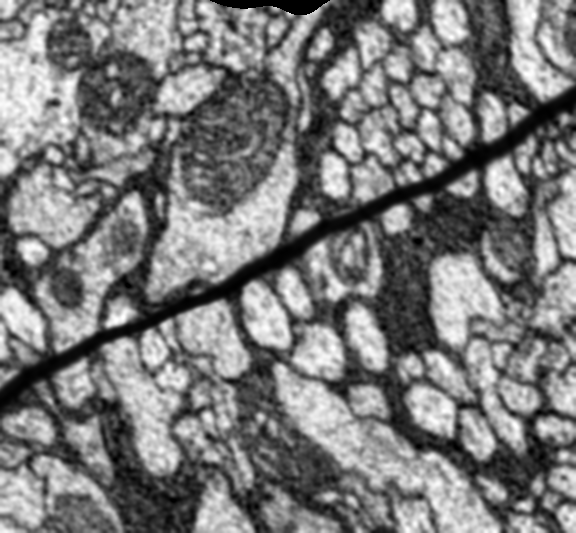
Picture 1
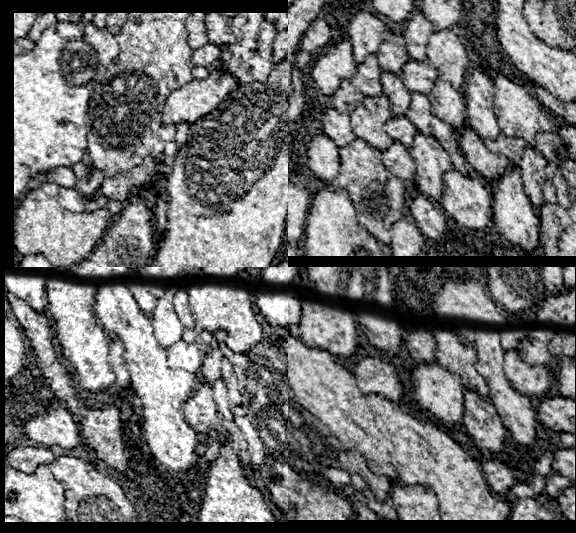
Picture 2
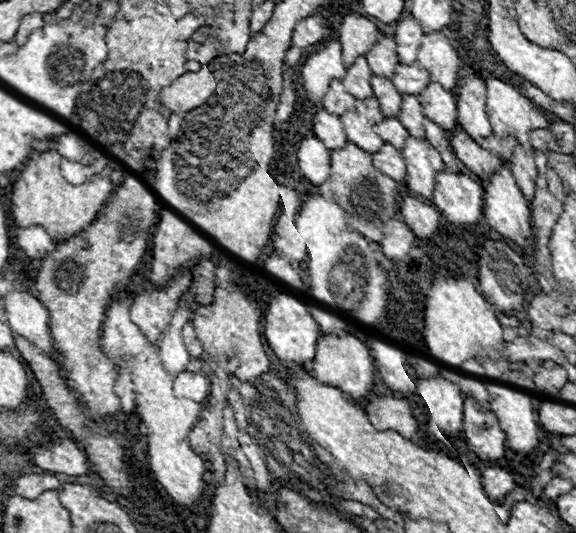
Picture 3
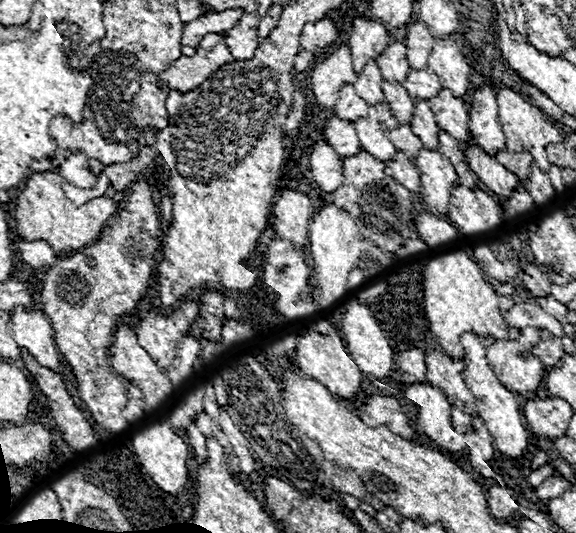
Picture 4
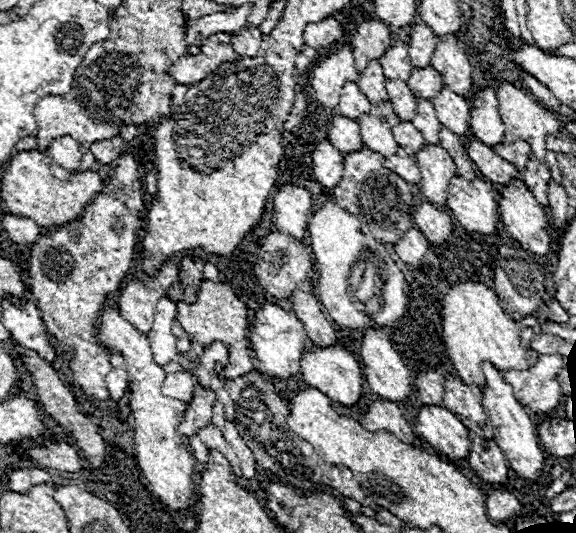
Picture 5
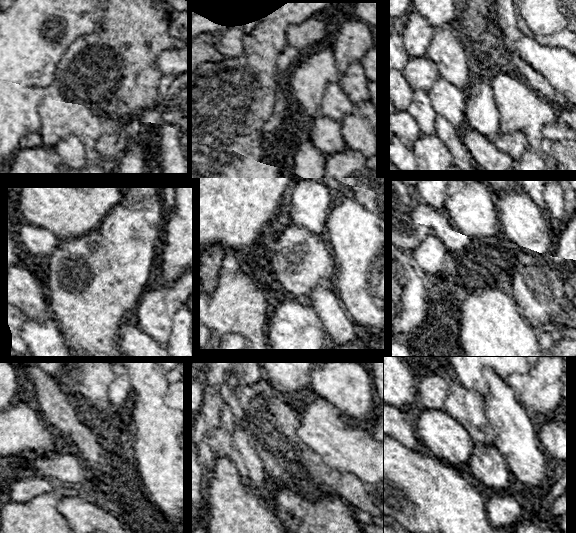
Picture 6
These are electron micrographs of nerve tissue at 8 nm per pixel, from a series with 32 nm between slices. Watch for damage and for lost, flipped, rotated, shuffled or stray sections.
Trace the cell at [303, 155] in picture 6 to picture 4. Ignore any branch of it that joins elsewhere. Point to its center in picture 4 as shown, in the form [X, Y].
[326, 167]

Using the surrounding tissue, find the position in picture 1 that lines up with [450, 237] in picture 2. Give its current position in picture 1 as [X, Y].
[442, 212]

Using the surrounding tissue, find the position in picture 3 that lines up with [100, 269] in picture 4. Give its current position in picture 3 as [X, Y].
[95, 250]

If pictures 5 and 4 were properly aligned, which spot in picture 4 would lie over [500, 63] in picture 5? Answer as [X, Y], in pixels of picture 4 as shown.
[499, 67]

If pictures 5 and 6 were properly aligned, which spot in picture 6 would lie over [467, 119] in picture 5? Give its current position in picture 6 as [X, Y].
[462, 108]

